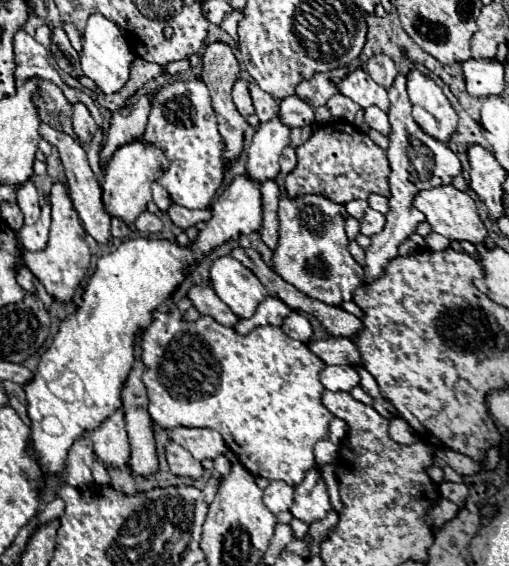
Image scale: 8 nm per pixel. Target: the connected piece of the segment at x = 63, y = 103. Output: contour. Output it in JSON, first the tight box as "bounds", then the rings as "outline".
{"bounds":[34,82,76,138],"outline":[[[42,82],[40,92],[34,98],[38,106],[38,114],[44,124],[76,138],[72,130],[72,104],[66,100],[62,90],[52,82]]]}

